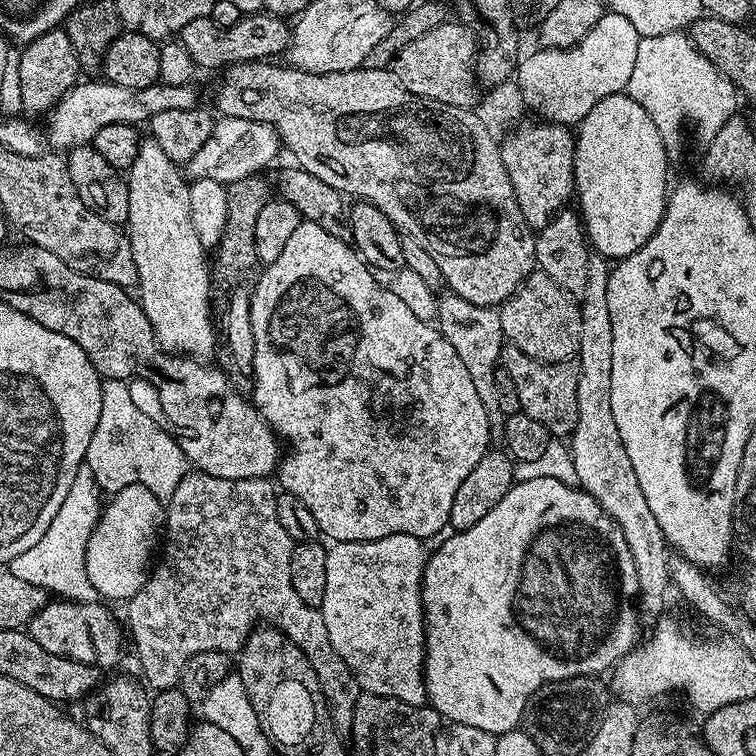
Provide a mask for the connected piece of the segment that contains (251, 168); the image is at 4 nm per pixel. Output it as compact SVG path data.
M220 116L210 130L210 138L202 142L198 154L190 158L186 165L186 172L193 181L198 179L214 179L214 181L227 185L237 182L247 176L263 173L264 167L282 152L280 136L269 124L254 122L246 118L233 116Z

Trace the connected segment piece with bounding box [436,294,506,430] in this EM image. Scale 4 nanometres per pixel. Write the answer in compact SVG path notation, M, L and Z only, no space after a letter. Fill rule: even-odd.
M445 294L439 297L436 315L440 333L446 342L450 342L450 346L454 346L454 350L458 350L458 358L462 358L466 371L474 381L474 390L478 390L478 398L482 398L482 406L486 406L488 421L493 429L503 429L505 416L502 410L498 410L498 401L494 399L494 370L500 367L500 352L506 343L499 311L474 306L474 302L466 302L466 298L461 296Z

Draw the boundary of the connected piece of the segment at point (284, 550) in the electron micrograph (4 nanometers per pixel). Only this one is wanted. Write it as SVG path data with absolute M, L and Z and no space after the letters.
M189 471L188 475L182 478L182 482L178 482L178 490L174 490L174 494L168 497L166 501L166 527L162 532L164 553L161 556L159 553L154 567L148 573L148 580L142 586L142 590L138 590L138 594L134 594L131 600L127 601L128 624L126 620L126 628L130 633L131 643L132 640L136 643L136 656L140 659L141 670L144 671L145 681L143 680L143 683L152 690L177 687L186 662L190 662L190 658L194 658L194 654L205 652L206 650L218 650L219 652L236 654L239 653L241 646L248 641L248 636L252 633L253 628L257 627L261 622L276 628L282 634L286 634L286 638L290 638L290 642L294 642L294 646L298 646L298 650L302 650L302 654L306 654L306 658L322 686L322 694L328 703L328 713L332 719L332 724L336 727L337 732L348 734L352 730L354 706L362 695L362 689L354 678L354 674L346 666L346 662L342 662L342 658L338 658L334 646L330 646L330 634L326 634L326 622L321 620L319 608L312 608L306 602L302 602L302 598L298 598L298 594L295 593L294 586L290 582L290 554L292 553L294 541L290 538L290 534L286 534L286 530L282 530L282 522L278 522L278 510L276 509L278 492L274 484L274 489L272 489L271 483L273 484L273 481L268 478L259 480L227 480L226 478L214 478L205 472Z

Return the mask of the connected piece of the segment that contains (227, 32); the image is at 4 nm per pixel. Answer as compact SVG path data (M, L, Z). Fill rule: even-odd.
M244 14L239 22L230 29L223 29L209 19L194 18L182 26L178 33L180 43L192 56L193 60L200 62L204 56L204 64L208 68L220 68L231 64L246 64L249 62L264 62L269 58L285 51L290 41L290 28L281 17L267 14Z

